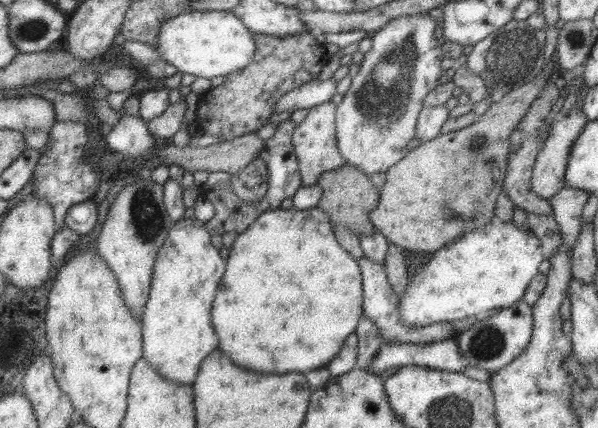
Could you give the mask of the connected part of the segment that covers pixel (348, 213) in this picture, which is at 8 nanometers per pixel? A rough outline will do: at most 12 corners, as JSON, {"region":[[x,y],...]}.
{"region":[[344,164],[323,172],[318,207],[359,236],[375,232],[380,190]]}

